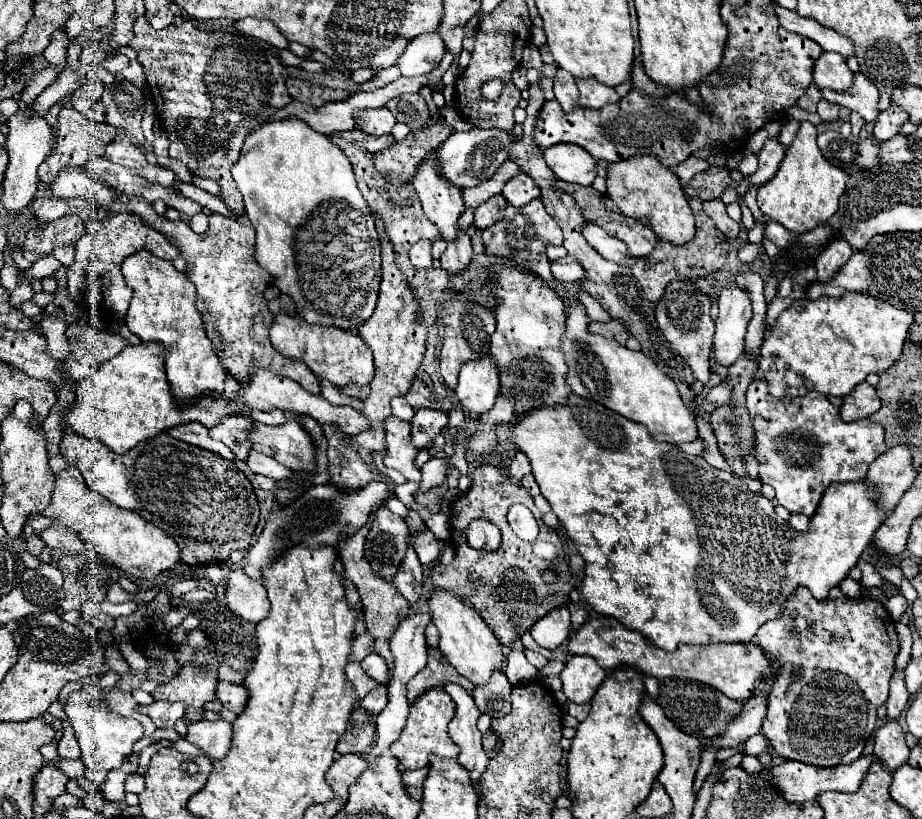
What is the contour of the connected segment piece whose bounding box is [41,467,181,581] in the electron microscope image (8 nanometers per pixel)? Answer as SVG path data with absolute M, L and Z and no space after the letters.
M69 467L59 471L57 485L51 495L51 505L41 511L43 517L49 517L53 523L61 523L69 529L73 529L95 553L99 553L103 559L117 565L123 573L135 577L135 579L149 579L153 581L159 573L171 571L179 561L179 547L165 531L145 521L135 511L117 507L115 503L109 503L105 497L97 495L95 491L89 491L89 485L85 483L81 471L77 467Z

